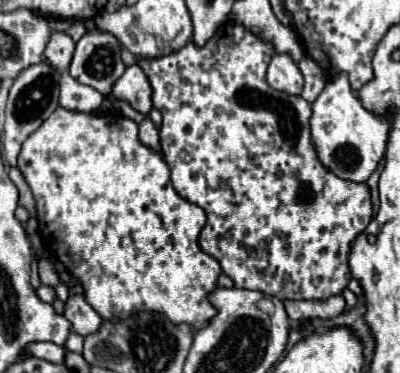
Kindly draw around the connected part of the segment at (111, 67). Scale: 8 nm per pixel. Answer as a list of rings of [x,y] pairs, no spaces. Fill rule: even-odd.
[[[89,21],[87,27],[89,31],[79,39],[75,47],[69,73],[79,83],[89,85],[101,95],[109,97],[115,81],[125,71],[119,53],[119,41],[111,33],[97,29],[93,21]]]

